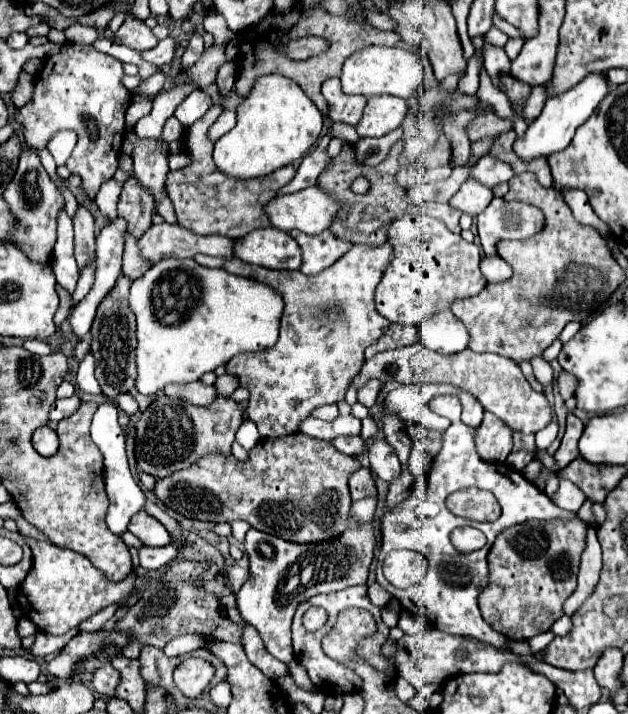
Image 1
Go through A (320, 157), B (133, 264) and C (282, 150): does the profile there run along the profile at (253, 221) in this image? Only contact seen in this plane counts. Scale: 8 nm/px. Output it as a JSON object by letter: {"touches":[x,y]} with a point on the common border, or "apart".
{"A":{"touches":[289,182]},"B":"apart","C":{"touches":[240,177]}}

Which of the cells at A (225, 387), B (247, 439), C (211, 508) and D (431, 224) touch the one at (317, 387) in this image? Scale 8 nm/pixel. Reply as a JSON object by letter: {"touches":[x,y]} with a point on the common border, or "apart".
{"A":{"touches":[235,377]},"B":{"touches":[255,425]},"C":{"touches":[279,435]},"D":{"touches":[379,282]}}

